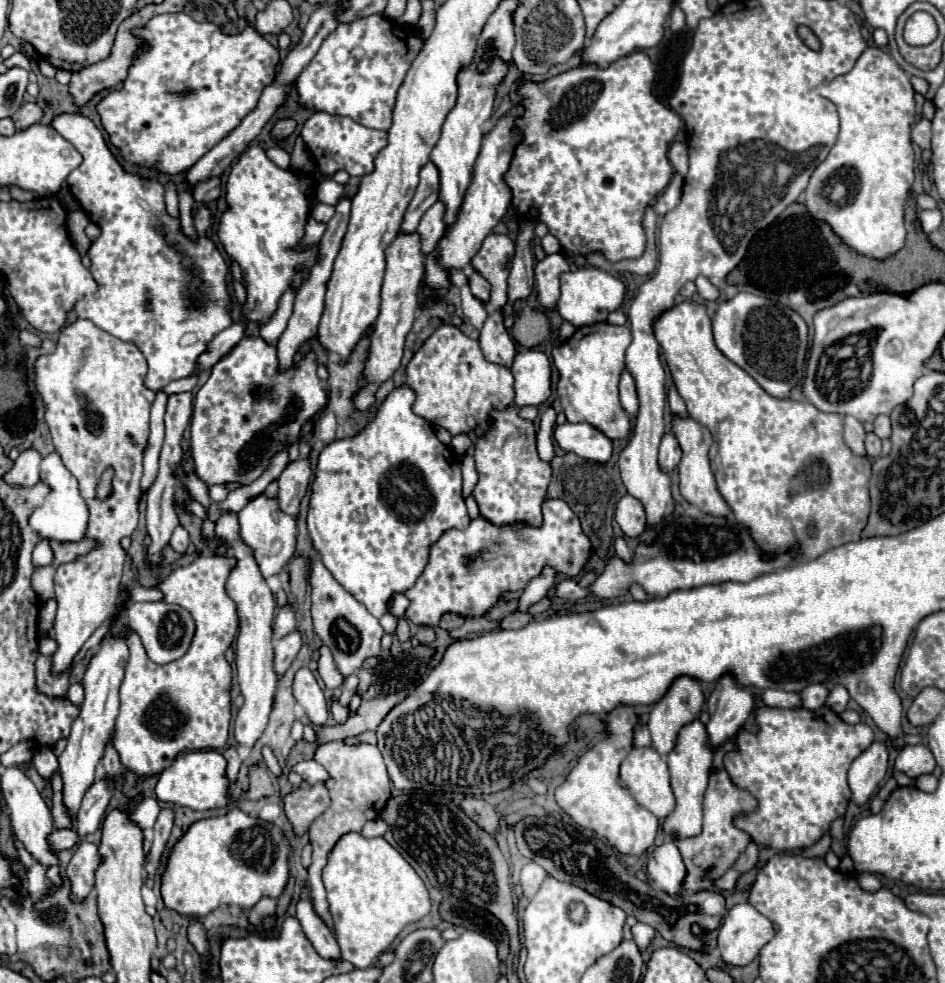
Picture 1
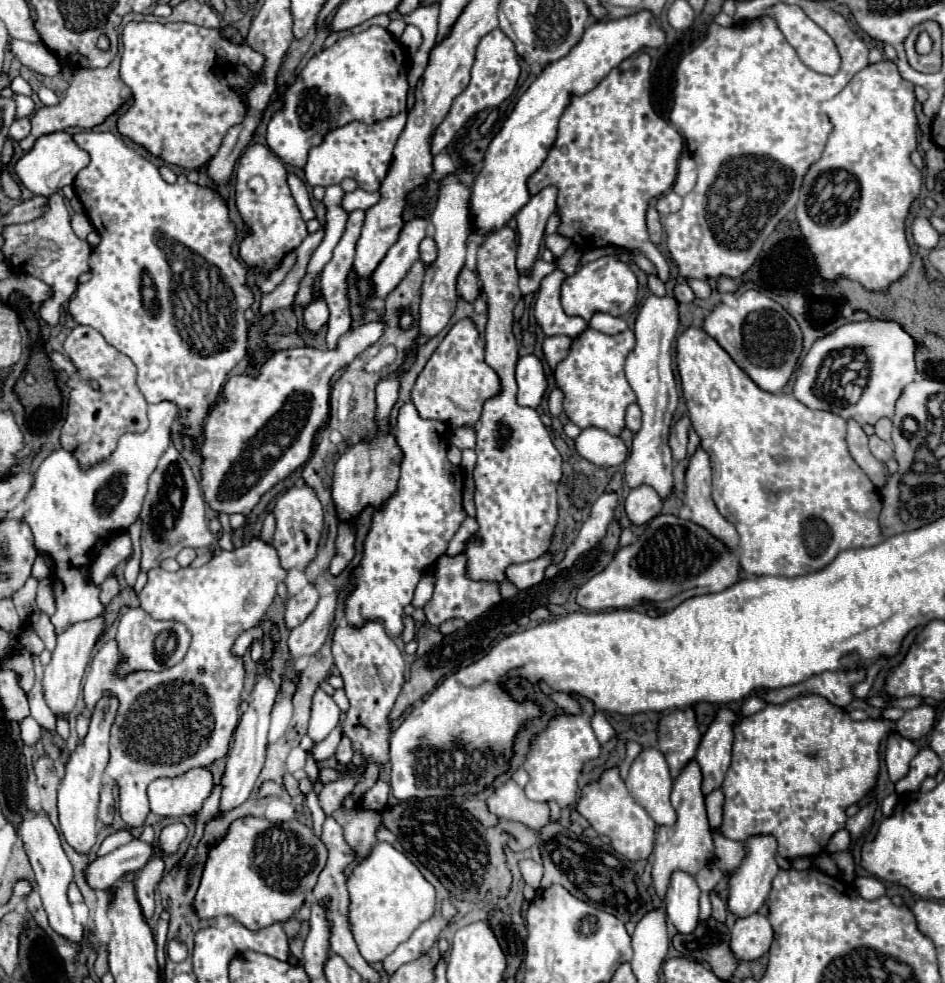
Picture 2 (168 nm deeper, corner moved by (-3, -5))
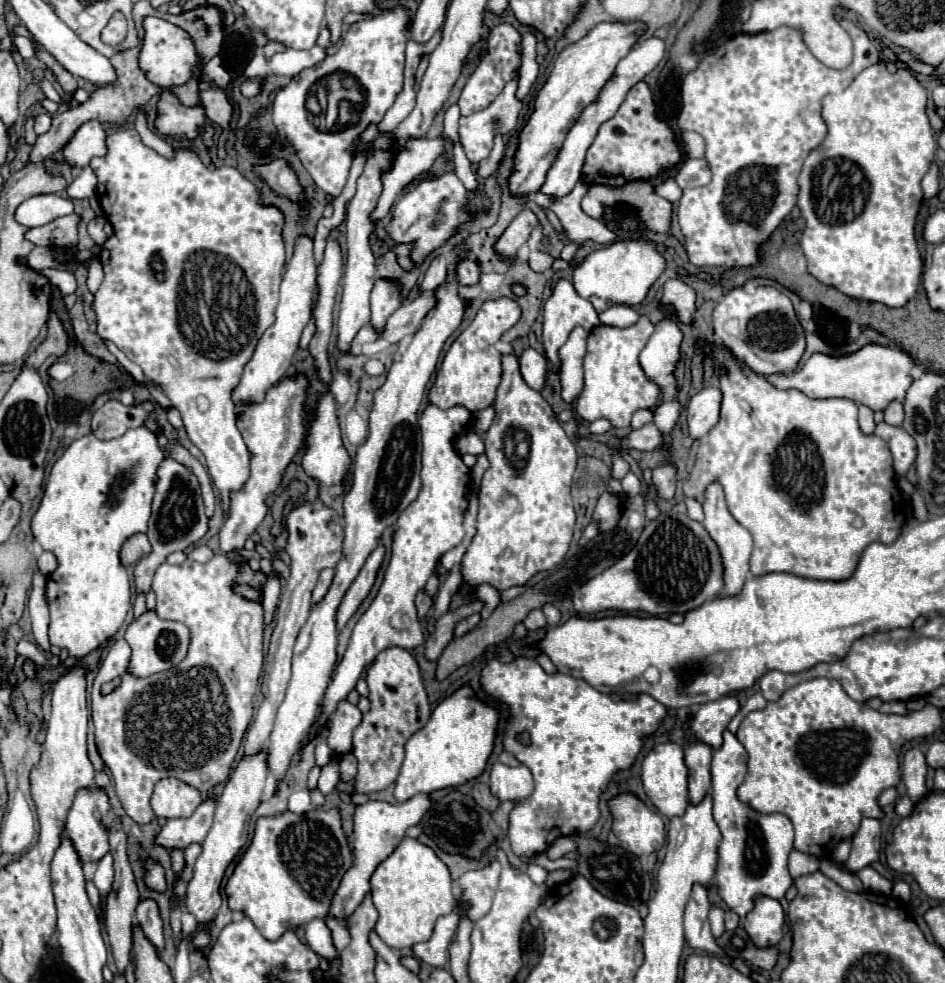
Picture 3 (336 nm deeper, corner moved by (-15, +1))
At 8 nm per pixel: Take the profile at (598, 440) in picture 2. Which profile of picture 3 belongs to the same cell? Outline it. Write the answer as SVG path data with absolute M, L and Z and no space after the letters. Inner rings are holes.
M647 423L641 429L631 431L623 439L623 447L633 447L637 451L655 451L657 447L661 447L661 443L663 443L663 435L655 427L655 423Z

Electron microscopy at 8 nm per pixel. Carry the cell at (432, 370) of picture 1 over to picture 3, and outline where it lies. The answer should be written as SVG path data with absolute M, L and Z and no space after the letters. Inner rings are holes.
M499 297L485 301L471 325L453 341L437 371L435 385L429 393L429 401L439 409L449 409L461 405L471 413L477 413L489 407L495 399L495 391L501 381L501 353L495 349L495 343L501 335L511 329L521 319L519 305L509 297Z

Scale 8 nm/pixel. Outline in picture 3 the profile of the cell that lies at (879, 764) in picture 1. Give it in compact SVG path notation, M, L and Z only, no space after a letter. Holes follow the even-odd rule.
M863 819L859 831L853 837L851 855L841 869L855 875L863 867L879 859L879 849L881 849L881 823L877 819Z

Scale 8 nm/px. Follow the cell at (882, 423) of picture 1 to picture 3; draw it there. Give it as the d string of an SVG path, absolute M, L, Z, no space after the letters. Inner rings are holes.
M891 401L891 405L887 405L885 409L885 421L889 425L901 425L903 423L903 403L901 401Z

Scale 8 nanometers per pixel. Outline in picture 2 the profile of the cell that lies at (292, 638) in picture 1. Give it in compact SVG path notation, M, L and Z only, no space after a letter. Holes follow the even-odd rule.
M335 593L321 597L315 611L299 627L291 629L287 645L293 661L309 657L321 649L321 645L331 633L333 613L335 613Z

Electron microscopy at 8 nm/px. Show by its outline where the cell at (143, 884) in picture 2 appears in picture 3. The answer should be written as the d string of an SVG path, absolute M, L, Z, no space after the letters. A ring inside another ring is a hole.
M147 899L137 905L137 917L135 923L141 927L143 935L151 941L151 945L161 953L165 943L163 943L163 923L157 911L157 903Z

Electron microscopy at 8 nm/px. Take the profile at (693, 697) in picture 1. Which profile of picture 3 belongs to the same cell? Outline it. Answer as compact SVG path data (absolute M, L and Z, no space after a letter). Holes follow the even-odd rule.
M689 741L689 747L685 747L685 763L689 767L689 801L699 805L711 789L711 747Z

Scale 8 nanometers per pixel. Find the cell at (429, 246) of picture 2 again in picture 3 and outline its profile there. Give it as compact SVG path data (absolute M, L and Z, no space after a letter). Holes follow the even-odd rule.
M443 255L435 257L421 281L421 291L435 291L447 279L447 259Z

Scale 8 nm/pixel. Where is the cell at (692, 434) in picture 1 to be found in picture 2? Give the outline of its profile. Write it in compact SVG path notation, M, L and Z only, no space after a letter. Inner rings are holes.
M697 447L687 463L685 485L685 503L691 507L691 521L705 527L727 547L737 547L739 535L735 527L717 511L711 499L711 463L703 447Z

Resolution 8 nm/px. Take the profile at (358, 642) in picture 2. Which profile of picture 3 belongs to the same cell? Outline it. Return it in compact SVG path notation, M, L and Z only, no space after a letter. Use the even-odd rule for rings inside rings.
M389 647L375 657L367 669L367 685L371 709L363 715L361 725L353 733L353 755L359 761L359 771L355 777L357 793L383 791L397 779L407 739L423 729L431 715L419 665L403 647Z

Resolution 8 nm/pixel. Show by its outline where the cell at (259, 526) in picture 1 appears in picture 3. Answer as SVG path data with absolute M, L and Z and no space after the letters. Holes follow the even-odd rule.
M215 555L209 563L197 563L185 559L181 565L161 563L155 571L153 591L157 597L157 615L163 619L181 621L189 627L191 643L187 657L173 669L155 673L151 677L127 675L131 648L124 638L113 643L105 661L101 661L93 691L91 691L91 715L95 725L95 743L103 763L111 769L115 781L115 793L125 813L135 823L149 823L153 811L149 805L153 785L163 777L177 777L187 785L207 793L213 785L227 781L233 761L237 757L241 737L253 715L253 695L257 691L257 679L263 663L263 607L255 601L237 597L231 591L233 583L251 583L263 587L265 575L251 571L249 565L239 569L231 557ZM119 677L121 685L111 695L101 695L99 687Z

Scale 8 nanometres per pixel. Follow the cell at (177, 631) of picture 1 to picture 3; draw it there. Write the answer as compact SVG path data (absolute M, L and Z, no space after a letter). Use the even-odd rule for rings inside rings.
M147 611L139 619L135 619L125 633L127 643L133 649L133 657L129 663L129 673L137 677L149 677L159 671L167 671L181 663L181 659L187 655L189 647L189 629L183 623L177 621L163 621L157 617L155 611Z

